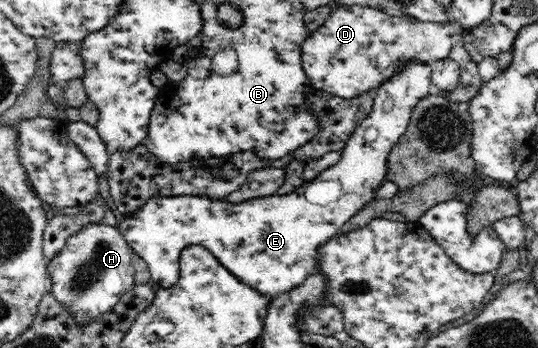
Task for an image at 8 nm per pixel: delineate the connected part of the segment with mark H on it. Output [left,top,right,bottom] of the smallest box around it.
[49,224,135,328]

